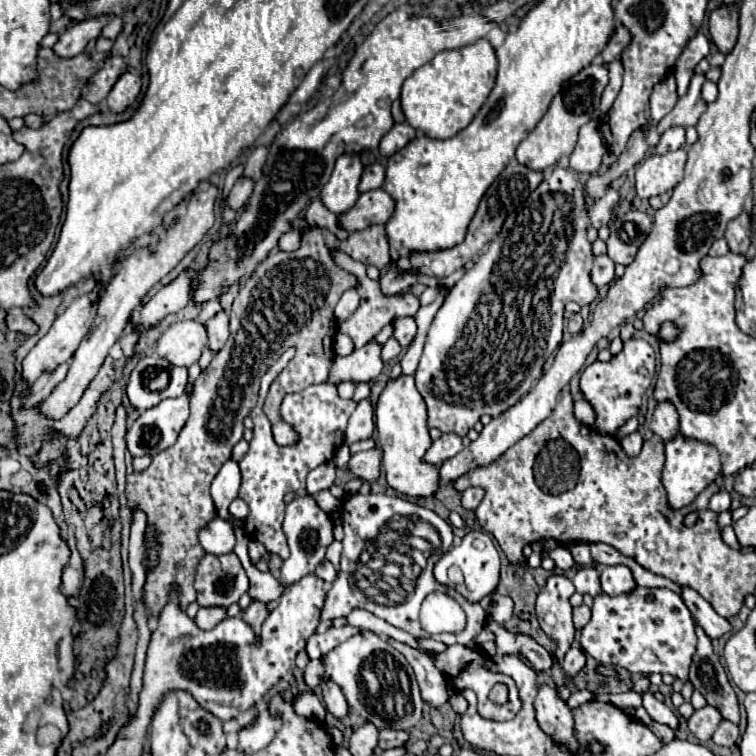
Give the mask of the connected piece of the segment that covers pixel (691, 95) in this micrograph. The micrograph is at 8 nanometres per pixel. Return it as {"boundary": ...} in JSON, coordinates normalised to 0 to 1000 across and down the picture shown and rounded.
{"boundary":[[[919,99],[914,107],[914,115],[909,120],[906,128],[901,128],[896,134],[896,139],[872,160],[869,165],[869,176],[874,179],[877,173],[882,173],[885,168],[911,168],[911,165],[922,165],[925,155],[933,149],[933,136],[927,134],[927,107],[933,107],[930,99]]]}

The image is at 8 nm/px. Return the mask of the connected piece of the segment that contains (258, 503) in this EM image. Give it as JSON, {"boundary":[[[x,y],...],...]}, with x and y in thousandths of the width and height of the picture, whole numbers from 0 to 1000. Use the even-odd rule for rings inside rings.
{"boundary":[[[381,460],[369,472],[366,480],[348,496],[345,517],[343,517],[343,533],[332,544],[335,581],[329,586],[327,602],[316,610],[319,628],[321,628],[316,657],[329,668],[329,681],[327,681],[324,694],[321,694],[324,705],[335,716],[345,716],[353,729],[366,731],[372,739],[382,737],[380,713],[377,713],[374,700],[372,700],[374,676],[377,676],[374,657],[382,649],[401,649],[406,626],[411,620],[422,618],[425,612],[433,612],[433,610],[440,607],[446,589],[448,591],[454,589],[454,578],[456,578],[456,565],[459,565],[462,549],[472,538],[467,530],[454,530],[446,522],[443,509],[435,509],[435,507],[419,507],[419,509],[411,509],[411,512],[406,512],[401,517],[393,517],[388,522],[377,522],[374,530],[372,530],[372,538],[369,538],[369,549],[372,549],[372,554],[380,562],[385,562],[393,570],[396,583],[390,589],[366,589],[364,581],[361,581],[358,557],[351,552],[345,536],[348,536],[348,525],[353,522],[356,509],[364,504],[364,499],[374,491],[389,470],[390,462]],[[438,552],[448,552],[448,573],[446,573],[446,560]]]}

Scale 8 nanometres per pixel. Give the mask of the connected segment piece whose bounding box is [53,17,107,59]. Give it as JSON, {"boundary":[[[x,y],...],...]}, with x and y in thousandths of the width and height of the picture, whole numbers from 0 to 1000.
{"boundary":[[[131,22],[131,25],[118,25],[118,28],[104,28],[97,36],[91,36],[86,44],[78,46],[75,57],[70,60],[70,67],[75,75],[91,78],[99,75],[104,70],[110,70],[112,60],[123,52],[131,49],[136,33],[142,30],[142,22]]]}

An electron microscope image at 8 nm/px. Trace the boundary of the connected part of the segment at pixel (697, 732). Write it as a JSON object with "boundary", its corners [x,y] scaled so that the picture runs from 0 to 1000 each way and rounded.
{"boundary":[[[935,933],[914,946],[911,967],[925,978],[925,983],[935,983],[943,975],[946,964],[951,962],[954,954],[956,954],[954,943],[948,938],[943,938],[940,933]]]}

